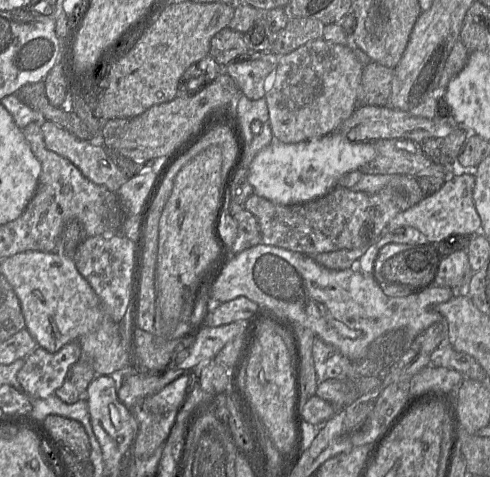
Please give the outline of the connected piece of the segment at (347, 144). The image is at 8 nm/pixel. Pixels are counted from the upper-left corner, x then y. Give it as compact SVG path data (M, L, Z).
M339 133L300 143L274 141L260 150L248 168L254 194L280 205L298 205L328 194L347 172L360 169L376 157L374 142L352 142Z

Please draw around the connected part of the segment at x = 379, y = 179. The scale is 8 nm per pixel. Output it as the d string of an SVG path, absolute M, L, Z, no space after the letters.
M363 174L352 188L357 192L378 194L390 199L401 211L414 206L426 196L417 182L417 177L401 174Z

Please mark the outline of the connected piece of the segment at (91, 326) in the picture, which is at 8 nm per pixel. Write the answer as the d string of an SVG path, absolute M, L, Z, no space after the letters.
M41 251L21 252L1 261L1 274L16 293L24 316L25 329L30 332L39 347L54 353L66 344L77 341L81 346L78 362L88 362L96 376L110 376L125 368L128 348L126 333L121 331L119 323L114 322L104 311L98 295L79 273L71 255Z

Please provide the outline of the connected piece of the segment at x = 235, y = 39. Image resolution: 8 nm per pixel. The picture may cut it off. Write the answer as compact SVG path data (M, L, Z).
M226 27L211 39L209 55L223 67L250 54L245 33Z

